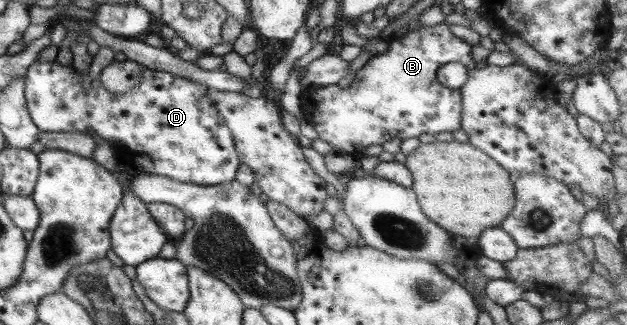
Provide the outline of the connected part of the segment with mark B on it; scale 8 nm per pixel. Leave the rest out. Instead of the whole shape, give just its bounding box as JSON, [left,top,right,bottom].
[302,23,475,157]

